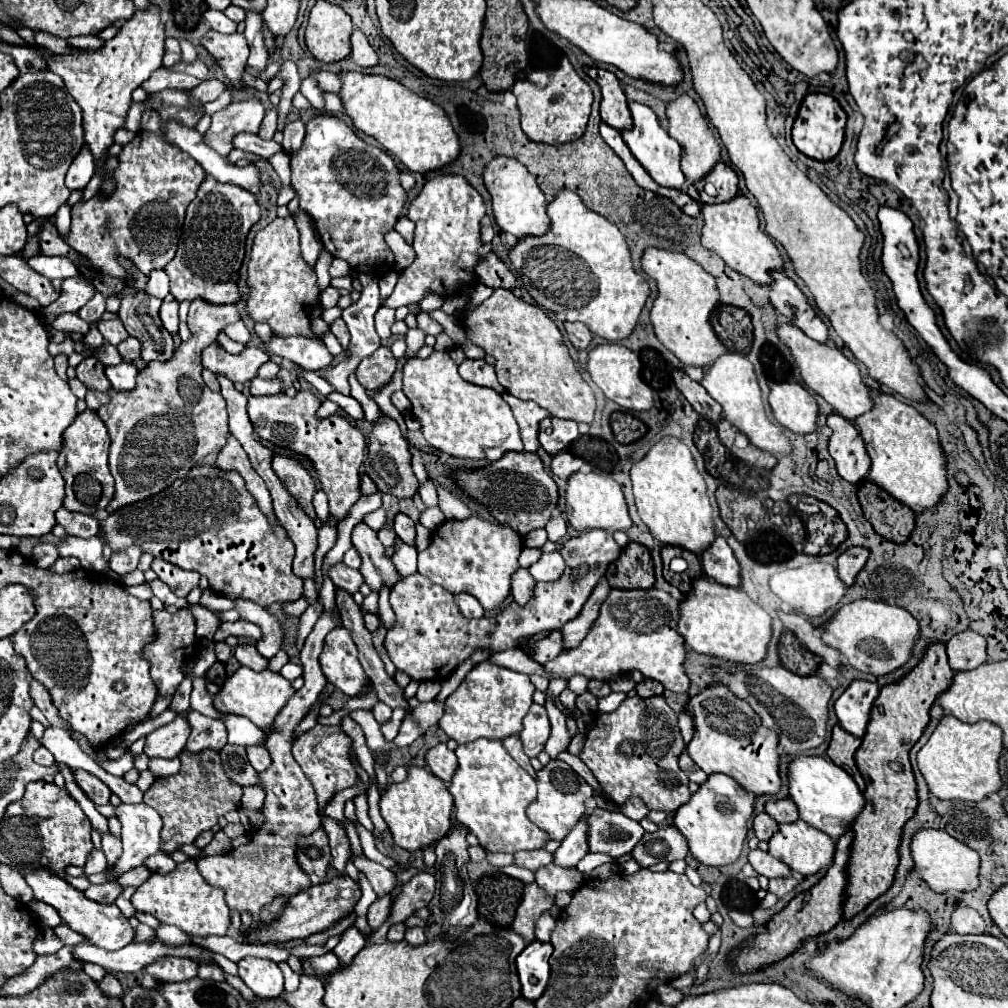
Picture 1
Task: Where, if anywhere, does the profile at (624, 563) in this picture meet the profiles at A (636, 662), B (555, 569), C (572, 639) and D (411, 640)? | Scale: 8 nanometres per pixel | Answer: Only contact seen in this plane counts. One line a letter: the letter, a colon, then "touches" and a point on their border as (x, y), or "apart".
A: touches (632, 589)
B: apart
C: touches (607, 581)
D: touches (612, 561)

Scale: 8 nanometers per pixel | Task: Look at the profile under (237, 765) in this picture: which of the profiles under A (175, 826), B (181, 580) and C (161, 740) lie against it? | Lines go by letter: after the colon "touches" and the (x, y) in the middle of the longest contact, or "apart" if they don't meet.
A: touches (225, 772)
B: apart
C: apart

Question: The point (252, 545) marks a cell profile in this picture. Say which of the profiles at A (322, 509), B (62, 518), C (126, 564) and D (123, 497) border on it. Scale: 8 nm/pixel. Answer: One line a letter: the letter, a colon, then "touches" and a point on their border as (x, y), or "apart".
A: apart
B: touches (98, 525)
C: touches (129, 547)
D: touches (152, 494)

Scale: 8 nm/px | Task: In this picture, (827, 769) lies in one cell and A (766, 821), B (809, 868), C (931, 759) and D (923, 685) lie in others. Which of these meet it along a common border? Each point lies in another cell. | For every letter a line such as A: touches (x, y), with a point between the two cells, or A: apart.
A: apart
B: touches (817, 828)
C: apart
D: touches (861, 809)

